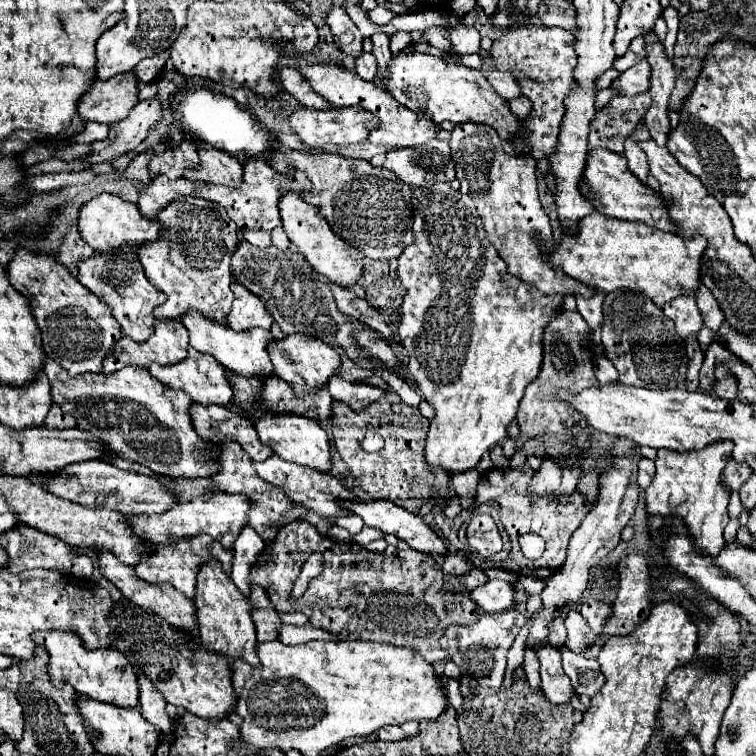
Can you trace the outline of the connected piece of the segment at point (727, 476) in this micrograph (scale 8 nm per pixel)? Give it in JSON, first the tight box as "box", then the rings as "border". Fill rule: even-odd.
{"box":[723,460,751,494],"border":[[[731,460],[723,470],[723,486],[727,488],[729,494],[739,492],[739,488],[747,482],[749,476],[751,476],[751,468],[747,464],[735,464]]]}

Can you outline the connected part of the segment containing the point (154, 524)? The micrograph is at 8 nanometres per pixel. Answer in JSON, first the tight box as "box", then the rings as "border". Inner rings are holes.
{"box":[133,478,249,552],"border":[[[163,478],[159,480],[165,488],[169,488],[175,496],[179,496],[179,502],[175,504],[173,510],[161,514],[161,516],[137,516],[133,530],[137,536],[145,536],[151,542],[159,544],[173,544],[179,538],[191,538],[199,534],[207,534],[213,540],[217,540],[223,548],[229,552],[233,550],[233,542],[239,536],[239,532],[249,524],[247,508],[247,496],[243,494],[229,494],[211,484],[211,480],[171,480]]]}

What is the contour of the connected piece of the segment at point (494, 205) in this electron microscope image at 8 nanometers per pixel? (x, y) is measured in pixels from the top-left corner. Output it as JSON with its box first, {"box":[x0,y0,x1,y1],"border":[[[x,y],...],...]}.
{"box":[451,124,595,296],"border":[[[457,124],[455,130],[451,132],[451,156],[457,168],[457,180],[461,182],[461,192],[471,196],[475,200],[475,206],[483,218],[483,226],[485,232],[491,240],[491,244],[497,248],[499,256],[503,256],[509,272],[517,278],[521,278],[523,282],[535,284],[537,290],[541,294],[571,294],[571,296],[593,296],[595,290],[579,284],[577,280],[571,280],[563,270],[551,266],[547,260],[543,260],[543,244],[545,250],[551,250],[553,242],[553,232],[551,232],[551,224],[549,224],[549,216],[543,212],[541,202],[539,202],[539,194],[537,194],[537,178],[535,178],[535,160],[531,154],[519,156],[515,154],[515,146],[507,140],[501,140],[497,136],[495,130],[491,130],[489,126],[483,124]]]}

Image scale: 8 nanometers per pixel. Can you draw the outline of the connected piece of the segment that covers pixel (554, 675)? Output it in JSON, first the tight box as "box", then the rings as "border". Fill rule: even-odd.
{"box":[537,644,575,704],"border":[[[551,644],[537,648],[541,662],[541,692],[551,704],[567,704],[575,690],[571,688],[569,676],[561,668],[561,654]]]}

